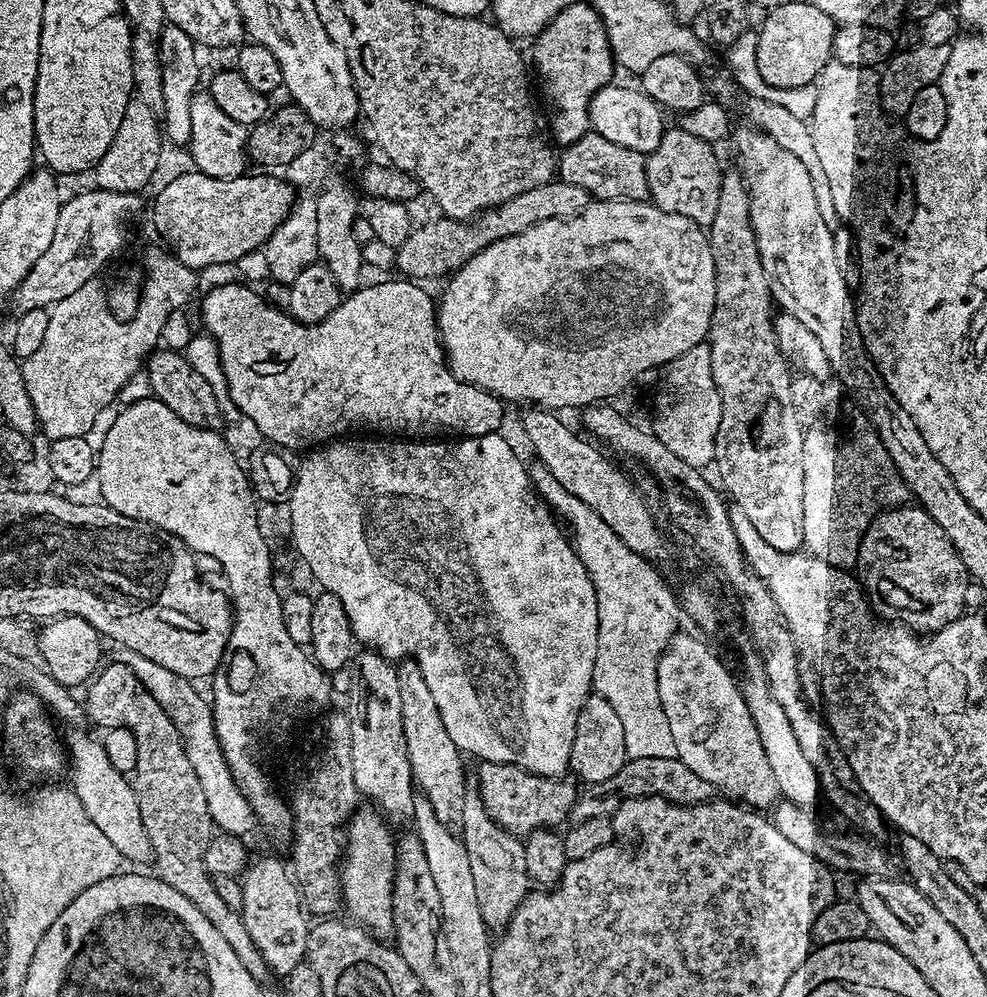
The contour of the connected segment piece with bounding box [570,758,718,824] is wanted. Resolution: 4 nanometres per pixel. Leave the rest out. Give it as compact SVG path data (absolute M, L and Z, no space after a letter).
M676 758L628 759L622 766L622 770L618 770L618 774L614 774L614 778L610 778L606 782L587 785L577 795L570 820L572 824L577 824L586 822L586 818L611 813L614 801L619 802L643 796L660 796L664 800L669 800L671 804L701 804L713 799L717 792L718 790L713 784L706 782L706 778L698 778L698 774L694 774L694 770L690 770L690 766L686 766Z

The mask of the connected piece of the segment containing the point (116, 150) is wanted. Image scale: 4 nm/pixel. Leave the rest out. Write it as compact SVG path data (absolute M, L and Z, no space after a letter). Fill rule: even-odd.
M135 98L129 100L126 114L122 114L122 122L118 122L118 134L114 134L114 142L102 154L96 164L95 183L108 192L139 193L152 180L156 167L160 164L160 142L162 143L162 124L158 114L146 106L146 102Z

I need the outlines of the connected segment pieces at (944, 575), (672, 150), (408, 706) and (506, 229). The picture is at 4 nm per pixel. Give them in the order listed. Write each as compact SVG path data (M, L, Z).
M892 506L881 516L873 515L867 532L860 537L860 549L856 555L855 571L867 595L880 604L888 603L900 612L912 615L911 627L916 630L928 628L929 633L938 632L950 622L965 615L964 599L968 596L970 577L966 566L962 566L962 558L958 558L958 550L950 542L950 538L930 518L930 514L919 506Z
M678 126L669 127L662 142L658 142L653 152L647 153L644 161L651 203L670 214L682 214L682 218L710 226L720 201L722 167L716 161L716 151L713 145L702 142L702 138L694 138L694 134L686 134L686 130Z
M409 658L397 665L399 674L399 694L402 696L402 712L408 718L406 734L407 754L411 762L413 783L423 791L423 797L431 802L432 809L439 820L450 828L458 830L462 826L462 815L465 809L466 776L464 774L463 753L453 741L442 724L438 706L427 689L415 660Z
M553 178L550 183L534 186L534 190L526 190L526 194L518 194L518 198L510 198L510 202L502 202L497 208L481 212L475 222L439 218L429 224L413 227L410 238L397 249L396 268L401 275L416 282L428 282L431 276L451 274L462 267L474 254L478 254L486 246L498 242L507 236L518 234L538 222L547 220L565 220L578 215L590 203L590 197L582 186L574 186L574 182L566 182Z

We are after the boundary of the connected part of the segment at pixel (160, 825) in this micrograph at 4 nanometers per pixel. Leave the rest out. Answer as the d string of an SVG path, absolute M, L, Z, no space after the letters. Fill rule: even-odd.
M123 662L116 664L107 664L97 671L94 679L91 681L88 690L88 698L83 701L83 710L96 724L101 724L101 729L126 728L134 734L134 740L138 742L138 762L134 779L132 780L132 789L136 792L138 798L138 810L142 810L142 824L146 826L146 832L152 843L152 858L154 861L155 875L161 880L165 880L182 898L194 902L198 910L202 910L202 915L208 919L210 926L230 942L230 950L238 954L238 962L246 966L246 970L256 980L267 981L270 976L268 961L254 944L254 938L250 936L250 930L246 930L244 917L239 911L226 902L222 902L222 897L218 895L216 881L211 872L206 870L206 846L210 846L214 835L214 825L210 818L210 806L206 806L206 794L202 794L202 782L198 782L198 774L194 774L194 766L190 766L190 758L186 758L184 749L184 739L180 736L180 731L170 722L166 710L158 706L154 694L146 690L144 683L136 677L134 672Z

